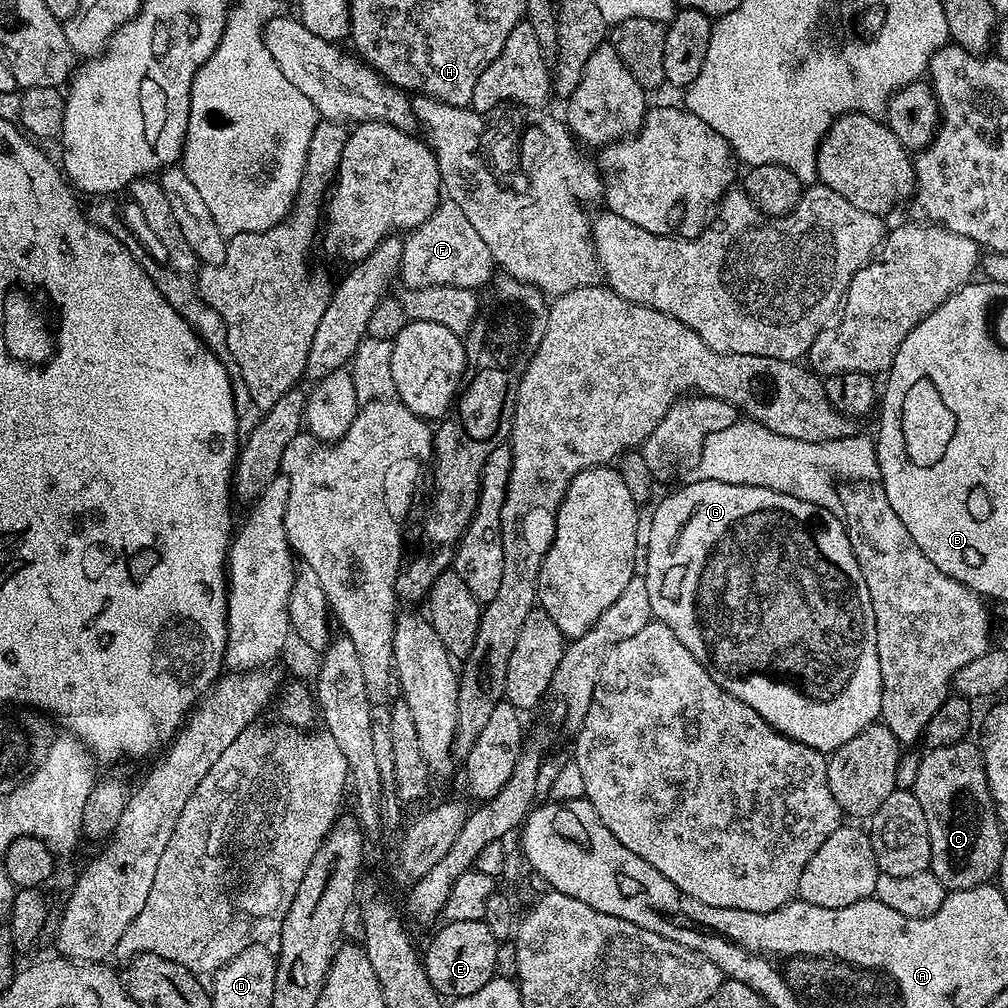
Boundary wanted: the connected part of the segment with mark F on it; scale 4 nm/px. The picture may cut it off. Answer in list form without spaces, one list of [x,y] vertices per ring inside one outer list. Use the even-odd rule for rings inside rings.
[[[445,199],[425,224],[419,224],[407,233],[398,276],[408,283],[405,285],[409,289],[448,286],[480,290],[488,279],[493,279],[492,272],[494,265],[486,242],[482,242],[482,237],[475,232],[474,226],[470,226],[466,214],[458,210],[456,203]]]

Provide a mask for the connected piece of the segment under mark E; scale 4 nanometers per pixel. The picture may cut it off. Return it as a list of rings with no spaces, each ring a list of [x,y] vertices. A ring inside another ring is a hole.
[[[483,920],[474,922],[447,921],[432,936],[428,949],[423,949],[422,963],[434,990],[444,998],[455,998],[474,994],[474,990],[482,990],[486,982],[496,976],[496,950],[498,941],[490,934]]]

